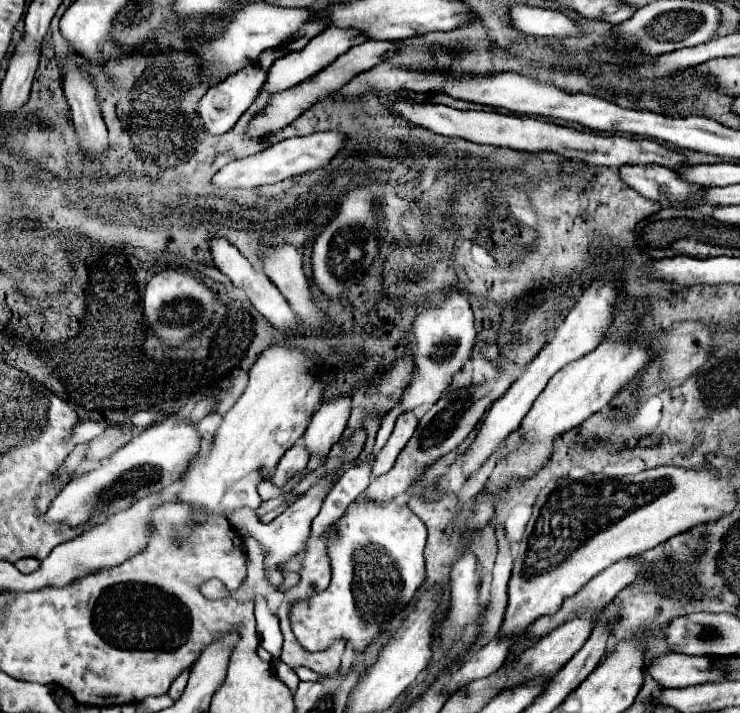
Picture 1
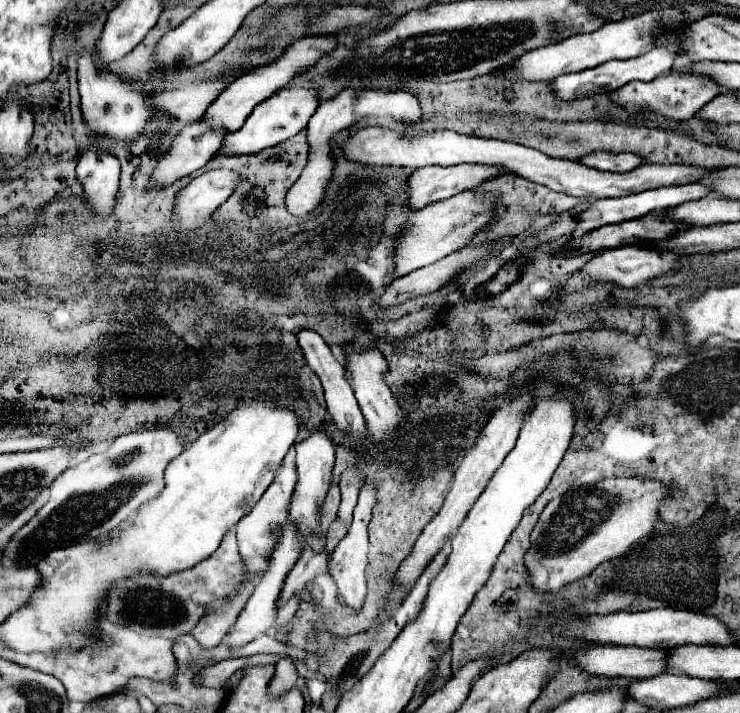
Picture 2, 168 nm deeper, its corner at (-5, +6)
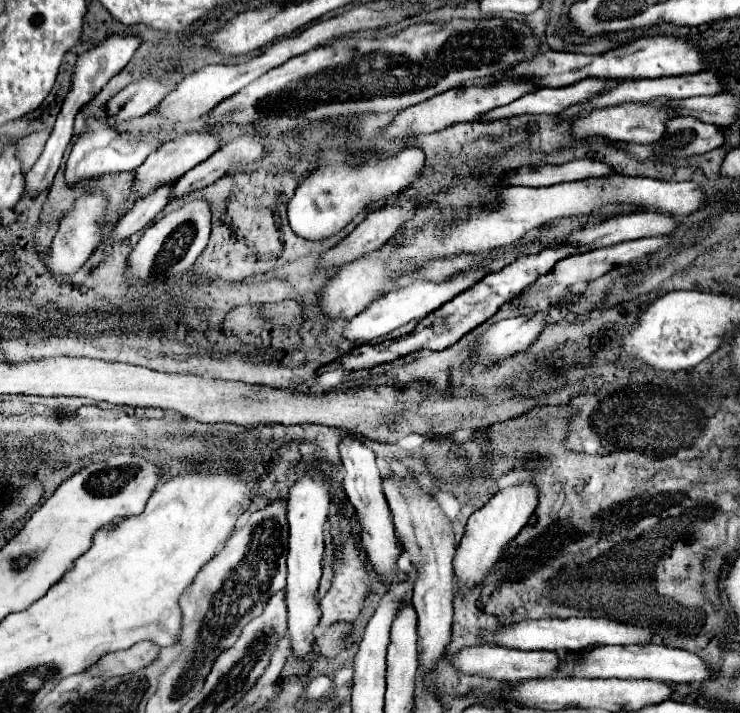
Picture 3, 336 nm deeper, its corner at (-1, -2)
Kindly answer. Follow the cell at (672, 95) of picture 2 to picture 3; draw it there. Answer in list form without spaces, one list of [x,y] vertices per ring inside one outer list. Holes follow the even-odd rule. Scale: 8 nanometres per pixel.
[[[654,100],[650,104],[622,104],[592,110],[588,116],[576,118],[570,126],[570,136],[574,140],[588,140],[588,138],[606,138],[610,142],[630,142],[630,144],[654,144],[662,138],[666,120],[674,118],[670,108],[666,108],[668,100]]]

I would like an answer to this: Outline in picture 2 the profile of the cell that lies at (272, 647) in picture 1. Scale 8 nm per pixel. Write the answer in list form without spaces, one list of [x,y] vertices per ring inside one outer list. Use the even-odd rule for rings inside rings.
[[[282,658],[276,664],[276,674],[270,682],[270,696],[280,696],[284,692],[288,692],[292,686],[296,686],[296,678],[298,678],[298,670],[294,666],[294,662],[290,658]]]

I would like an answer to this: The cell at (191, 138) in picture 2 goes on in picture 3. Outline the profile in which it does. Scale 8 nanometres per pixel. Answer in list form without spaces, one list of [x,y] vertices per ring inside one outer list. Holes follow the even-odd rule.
[[[170,184],[158,186],[150,196],[138,200],[136,206],[134,206],[126,216],[122,216],[122,218],[118,220],[118,224],[116,224],[116,228],[112,230],[110,238],[112,238],[114,242],[122,242],[122,240],[130,238],[132,234],[144,230],[144,228],[154,220],[154,216],[158,216],[158,214],[164,210],[164,206],[168,204],[170,188],[172,188]]]

